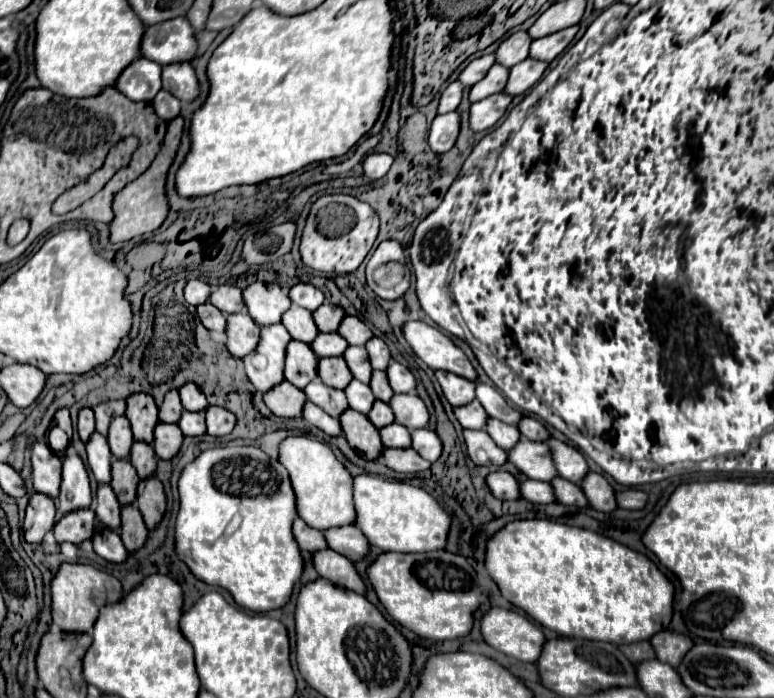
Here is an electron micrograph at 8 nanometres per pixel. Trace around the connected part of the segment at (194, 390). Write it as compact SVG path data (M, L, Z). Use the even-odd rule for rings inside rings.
M186 383L180 389L180 397L186 411L206 411L208 407L208 399L204 399L204 393L194 383Z

